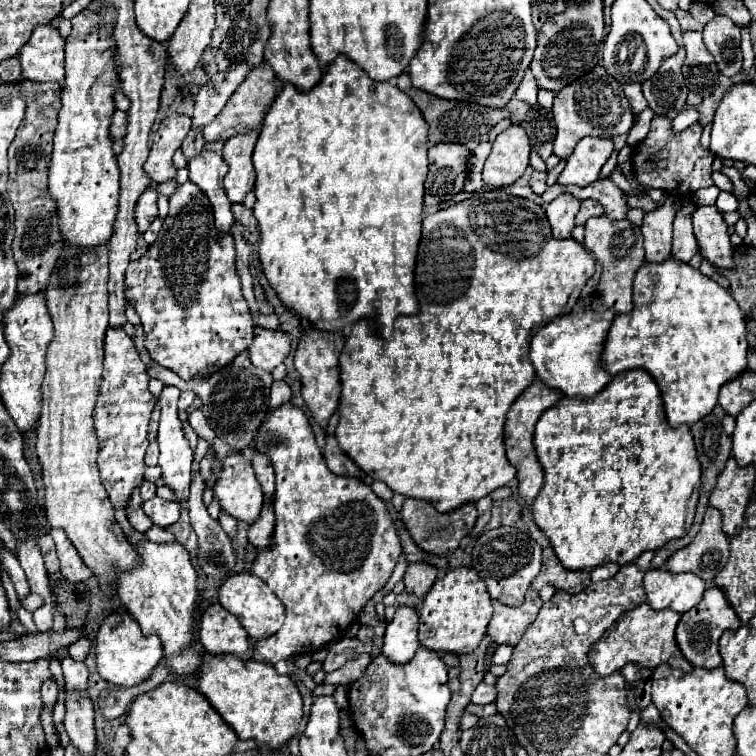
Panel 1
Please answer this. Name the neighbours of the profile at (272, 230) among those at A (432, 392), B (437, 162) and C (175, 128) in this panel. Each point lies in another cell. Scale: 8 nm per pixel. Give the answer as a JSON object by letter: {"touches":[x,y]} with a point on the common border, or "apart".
{"A":{"touches":[414,292]},"B":{"touches":[425,177]},"C":"apart"}

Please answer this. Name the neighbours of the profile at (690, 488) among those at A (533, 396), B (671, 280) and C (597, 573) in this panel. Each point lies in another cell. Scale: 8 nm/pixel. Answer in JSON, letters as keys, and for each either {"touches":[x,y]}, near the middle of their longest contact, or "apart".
{"A":{"touches":[536,450]},"B":{"touches":[658,391]},"C":{"touches":[606,563]}}

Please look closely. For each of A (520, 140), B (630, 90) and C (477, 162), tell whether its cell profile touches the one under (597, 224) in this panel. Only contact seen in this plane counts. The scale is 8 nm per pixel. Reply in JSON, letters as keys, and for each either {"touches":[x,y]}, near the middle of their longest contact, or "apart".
{"A":"apart","B":"apart","C":"apart"}

